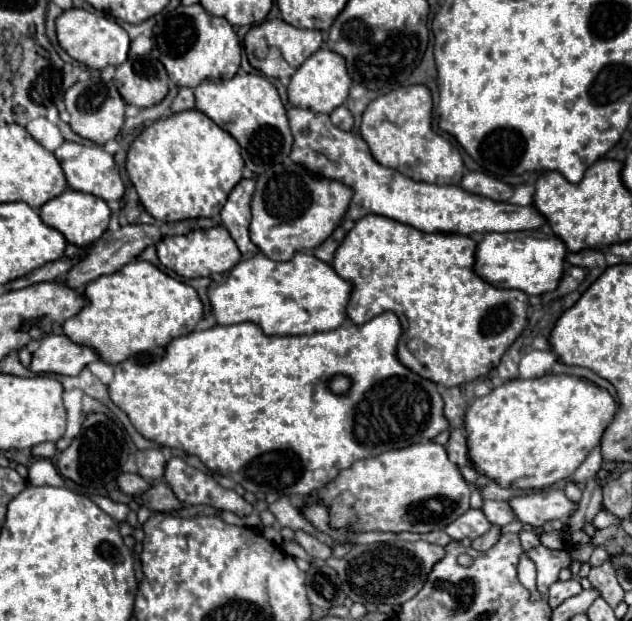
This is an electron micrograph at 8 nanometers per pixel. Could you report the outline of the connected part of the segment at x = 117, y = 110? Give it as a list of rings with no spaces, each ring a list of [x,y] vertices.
[[[103,79],[77,81],[65,93],[65,107],[67,107],[67,113],[71,115],[69,125],[77,135],[97,145],[105,145],[107,141],[119,137],[119,131],[125,121],[125,101],[121,99],[113,81],[103,81]]]

